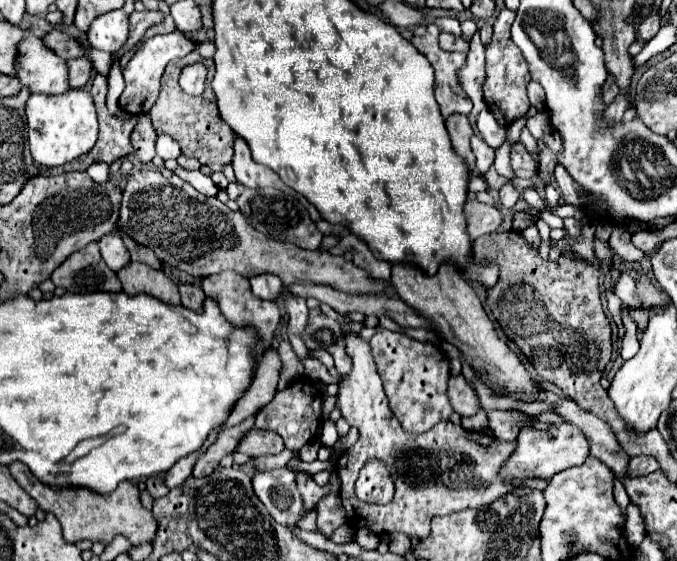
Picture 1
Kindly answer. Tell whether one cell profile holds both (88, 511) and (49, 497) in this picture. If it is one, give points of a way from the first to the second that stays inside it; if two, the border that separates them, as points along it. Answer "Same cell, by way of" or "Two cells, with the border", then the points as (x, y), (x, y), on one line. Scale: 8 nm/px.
Same cell, by way of (69, 499)

